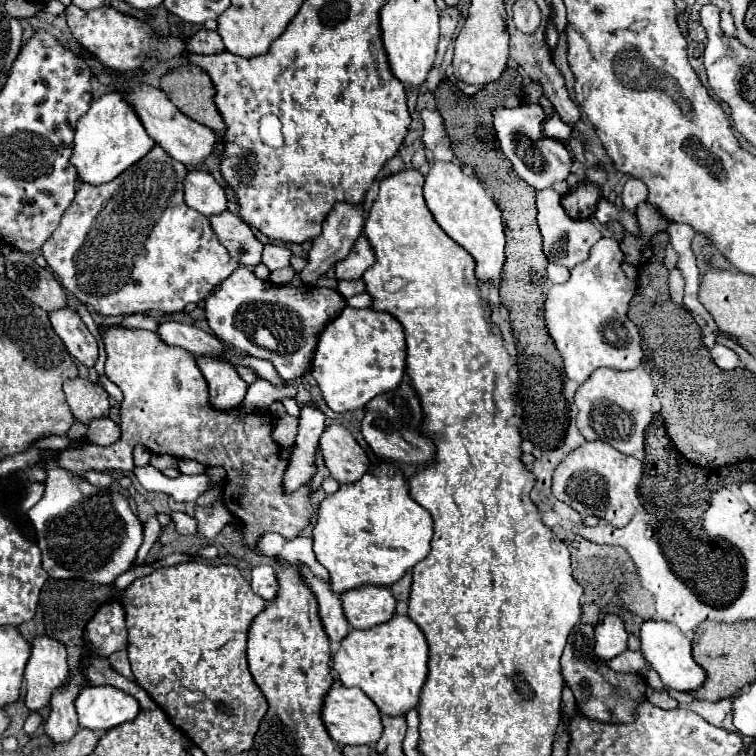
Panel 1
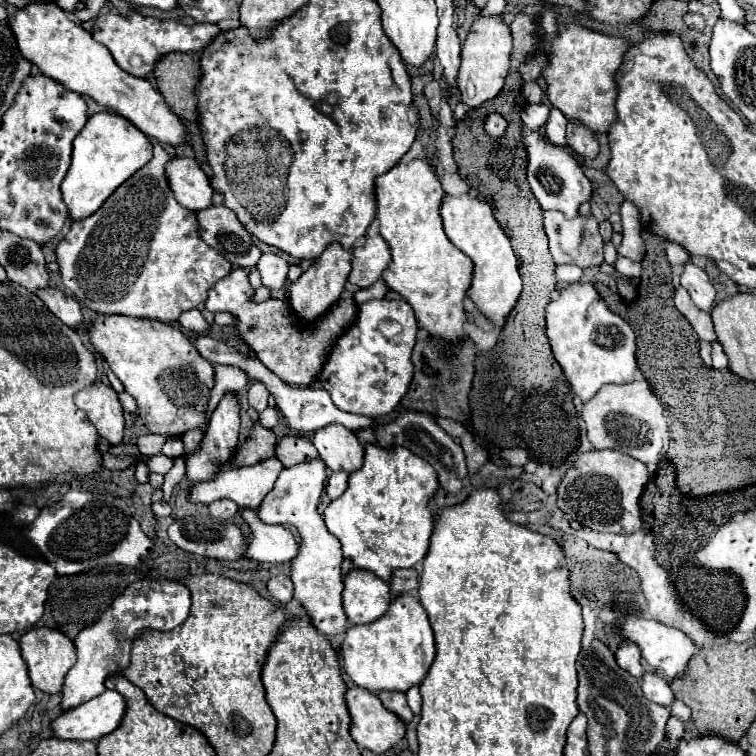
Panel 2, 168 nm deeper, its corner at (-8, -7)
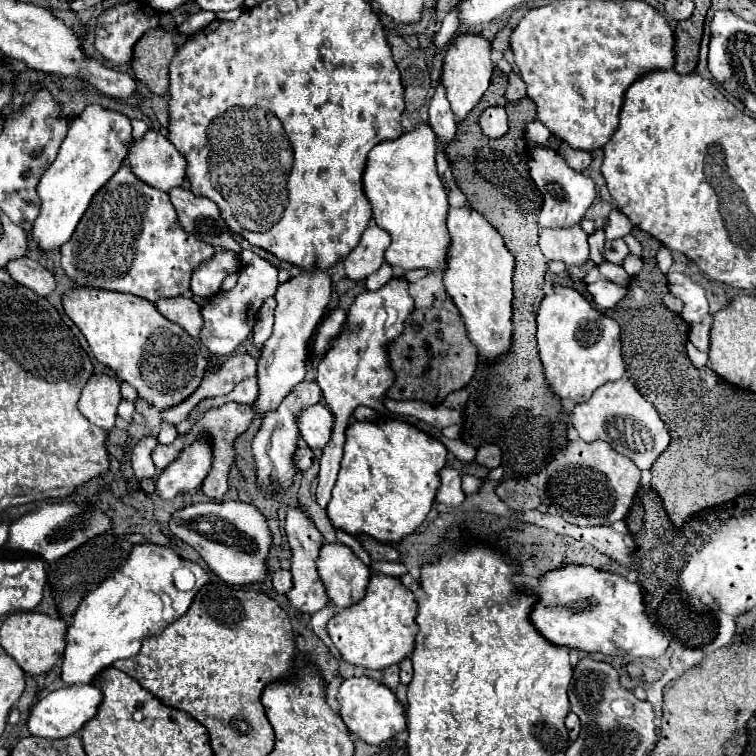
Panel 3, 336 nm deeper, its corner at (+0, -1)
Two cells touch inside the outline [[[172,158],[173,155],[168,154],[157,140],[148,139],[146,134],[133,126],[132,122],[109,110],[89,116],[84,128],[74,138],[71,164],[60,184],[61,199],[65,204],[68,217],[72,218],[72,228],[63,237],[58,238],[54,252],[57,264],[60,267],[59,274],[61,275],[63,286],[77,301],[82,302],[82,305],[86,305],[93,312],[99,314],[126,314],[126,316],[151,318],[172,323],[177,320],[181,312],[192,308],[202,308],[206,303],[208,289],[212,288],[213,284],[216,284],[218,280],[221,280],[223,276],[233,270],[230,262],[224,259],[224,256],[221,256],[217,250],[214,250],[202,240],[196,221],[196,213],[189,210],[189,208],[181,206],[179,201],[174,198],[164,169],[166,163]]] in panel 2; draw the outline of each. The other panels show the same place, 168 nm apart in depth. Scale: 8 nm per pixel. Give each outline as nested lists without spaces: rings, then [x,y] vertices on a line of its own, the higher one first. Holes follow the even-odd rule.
[[[106,110],[89,116],[74,138],[71,164],[60,184],[61,199],[72,223],[92,216],[118,186],[152,159],[152,155],[151,139],[120,114]]]
[[[151,139],[151,144],[152,159],[118,186],[92,216],[72,223],[70,231],[58,238],[54,252],[63,286],[93,312],[126,314],[172,323],[181,312],[202,308],[208,289],[231,272],[233,267],[217,250],[204,243],[199,234],[196,213],[181,206],[174,198],[164,169],[173,155],[168,154],[157,140]]]

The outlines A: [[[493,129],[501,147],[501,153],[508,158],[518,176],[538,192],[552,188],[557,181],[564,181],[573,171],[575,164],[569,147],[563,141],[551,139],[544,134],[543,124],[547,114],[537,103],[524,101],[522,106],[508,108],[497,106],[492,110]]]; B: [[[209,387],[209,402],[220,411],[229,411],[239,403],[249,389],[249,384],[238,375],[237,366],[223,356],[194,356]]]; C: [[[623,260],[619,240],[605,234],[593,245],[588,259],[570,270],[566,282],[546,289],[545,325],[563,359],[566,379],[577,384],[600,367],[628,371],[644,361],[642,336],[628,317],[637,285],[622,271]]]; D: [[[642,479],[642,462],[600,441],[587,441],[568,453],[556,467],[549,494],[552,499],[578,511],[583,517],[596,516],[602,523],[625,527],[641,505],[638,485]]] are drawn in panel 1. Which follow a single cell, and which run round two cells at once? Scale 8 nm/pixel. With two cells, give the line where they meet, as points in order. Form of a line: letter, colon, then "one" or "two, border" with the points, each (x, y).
A: one
B: one
C: one
D: one

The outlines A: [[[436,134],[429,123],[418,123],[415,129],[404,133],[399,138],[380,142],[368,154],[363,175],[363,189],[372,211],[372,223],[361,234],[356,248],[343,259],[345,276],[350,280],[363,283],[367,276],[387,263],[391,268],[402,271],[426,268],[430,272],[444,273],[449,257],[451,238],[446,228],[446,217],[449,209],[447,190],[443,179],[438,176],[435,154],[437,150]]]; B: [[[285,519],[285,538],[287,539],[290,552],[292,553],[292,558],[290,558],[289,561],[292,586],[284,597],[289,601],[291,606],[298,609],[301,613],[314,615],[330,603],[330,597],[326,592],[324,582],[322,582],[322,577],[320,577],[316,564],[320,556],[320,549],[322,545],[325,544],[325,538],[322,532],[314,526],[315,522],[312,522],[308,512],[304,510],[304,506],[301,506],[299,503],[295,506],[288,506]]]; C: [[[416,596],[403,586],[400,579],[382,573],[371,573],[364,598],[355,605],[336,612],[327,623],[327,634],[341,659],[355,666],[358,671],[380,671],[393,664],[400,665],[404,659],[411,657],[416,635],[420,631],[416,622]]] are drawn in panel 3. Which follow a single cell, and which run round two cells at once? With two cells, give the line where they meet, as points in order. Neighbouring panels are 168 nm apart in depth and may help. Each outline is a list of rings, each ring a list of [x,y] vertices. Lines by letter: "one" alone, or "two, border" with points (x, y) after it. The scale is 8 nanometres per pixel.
A: two, border (372, 222), (381, 227), (390, 236), (390, 242), (383, 254), (385, 262)
B: one
C: one

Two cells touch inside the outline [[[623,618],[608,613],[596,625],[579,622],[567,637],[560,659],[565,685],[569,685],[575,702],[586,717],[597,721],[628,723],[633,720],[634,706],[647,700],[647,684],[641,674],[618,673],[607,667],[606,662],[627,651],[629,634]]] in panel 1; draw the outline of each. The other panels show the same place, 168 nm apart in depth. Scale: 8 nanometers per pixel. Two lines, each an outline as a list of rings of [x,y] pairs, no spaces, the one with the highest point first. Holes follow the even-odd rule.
[[[608,613],[604,619],[593,625],[595,632],[595,643],[593,653],[602,662],[610,661],[614,657],[627,651],[627,640],[629,634],[623,618],[615,613]]]
[[[579,622],[567,637],[567,643],[560,659],[565,685],[569,685],[575,702],[586,717],[597,721],[628,723],[633,720],[634,706],[647,700],[647,684],[641,674],[618,673],[607,667],[605,662],[593,653],[595,632],[593,625]]]

